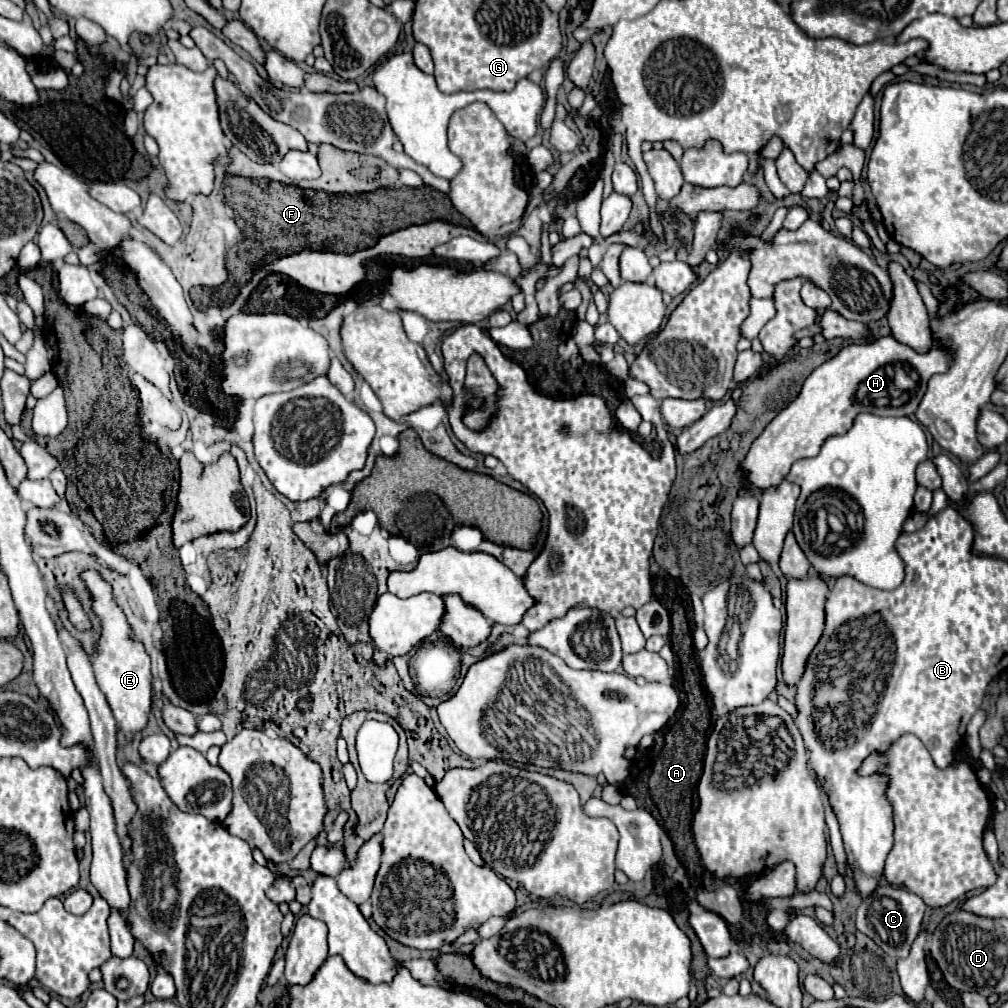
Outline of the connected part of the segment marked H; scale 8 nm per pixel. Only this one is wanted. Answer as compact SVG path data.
M892 336L842 348L832 360L818 366L806 378L798 398L792 400L754 440L742 462L742 470L748 472L746 484L754 490L766 490L780 484L796 460L816 456L824 440L848 432L860 412L878 416L912 416L924 396L930 376L946 372L950 364L950 352L940 348L936 342L926 354L914 352Z

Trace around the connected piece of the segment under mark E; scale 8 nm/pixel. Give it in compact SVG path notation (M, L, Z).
M84 572L82 580L86 582L86 588L90 590L94 598L94 612L100 618L100 636L98 636L98 656L92 660L94 676L104 692L112 714L118 722L118 728L132 738L136 732L140 732L148 722L150 712L150 698L152 698L152 674L150 674L150 658L144 650L144 646L136 640L130 640L130 626L126 622L126 616L116 606L110 584L100 578L98 572Z

